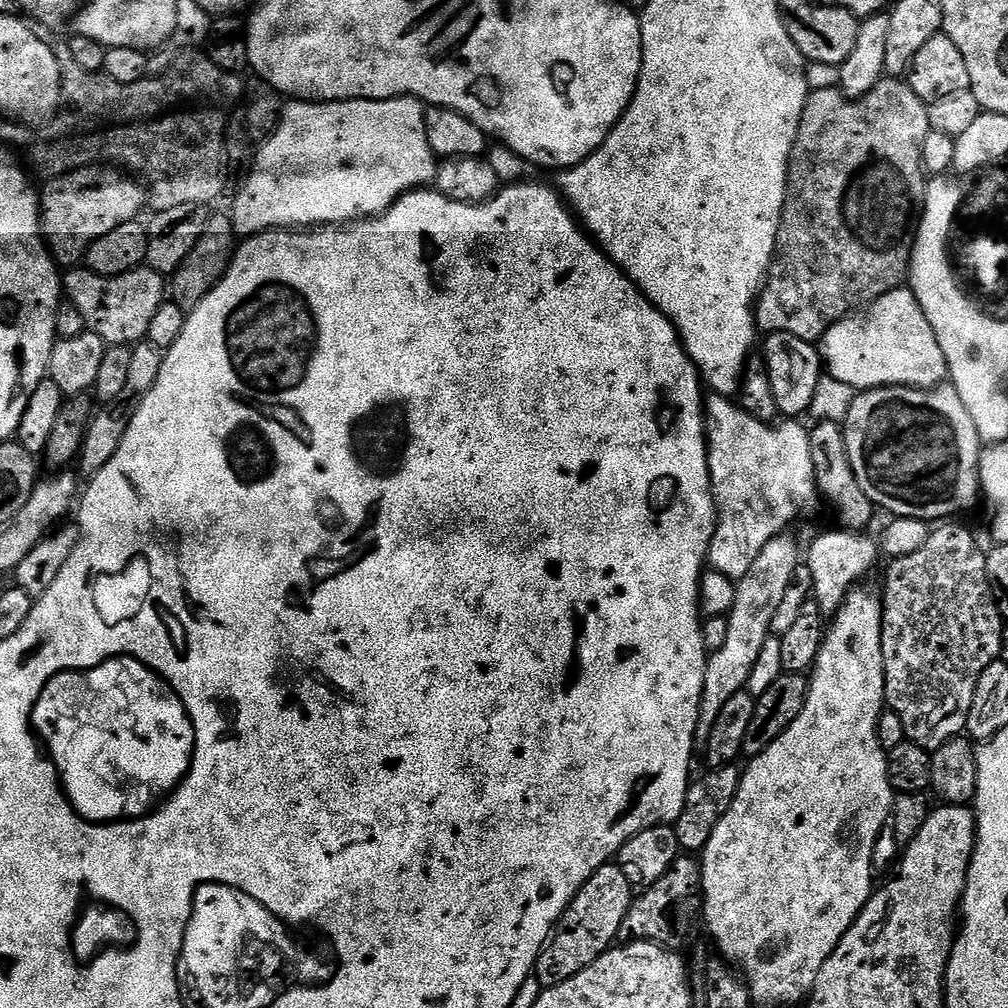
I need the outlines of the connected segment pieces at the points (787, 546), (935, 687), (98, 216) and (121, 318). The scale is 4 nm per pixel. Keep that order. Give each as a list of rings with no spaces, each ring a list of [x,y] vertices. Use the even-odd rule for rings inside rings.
[[[792,534],[775,536],[766,544],[762,554],[758,554],[754,566],[750,566],[748,573],[737,583],[734,606],[727,615],[730,630],[726,633],[726,643],[709,655],[706,666],[706,682],[702,686],[700,699],[700,720],[696,724],[697,745],[707,744],[722,706],[726,706],[734,694],[747,689],[751,671],[758,665],[763,647],[772,636],[774,614],[782,598],[786,598],[786,586],[790,586],[790,578],[794,578],[794,570],[801,562],[802,548],[796,545]]]
[[[944,522],[933,527],[928,533],[926,546],[914,554],[906,554],[906,558],[898,558],[889,563],[888,573],[884,576],[884,592],[882,591],[882,662],[884,663],[884,703],[898,718],[902,718],[902,730],[905,737],[922,746],[927,752],[935,752],[947,740],[955,740],[965,735],[970,706],[974,706],[974,690],[978,690],[978,678],[982,678],[982,670],[1000,658],[1002,646],[1002,630],[1006,627],[1005,617],[1000,615],[992,587],[986,574],[986,552],[978,541],[972,537],[968,528],[956,522]]]
[[[112,166],[76,168],[57,175],[45,188],[42,188],[42,232],[46,237],[52,259],[56,261],[57,265],[79,265],[87,257],[88,248],[94,241],[110,234],[110,230],[118,230],[118,226],[133,223],[139,217],[136,215],[143,210],[144,204],[146,208],[145,189],[131,175],[128,177],[123,174],[128,175]]]
[[[76,266],[62,276],[62,292],[67,303],[82,314],[85,329],[104,340],[108,346],[135,346],[147,337],[150,318],[158,306],[166,303],[166,280],[147,266],[124,272],[121,276],[97,276],[87,267]]]

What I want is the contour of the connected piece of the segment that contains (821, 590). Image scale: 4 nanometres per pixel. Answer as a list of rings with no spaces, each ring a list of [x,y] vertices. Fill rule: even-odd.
[[[835,530],[836,532],[824,532],[809,548],[806,548],[806,563],[810,574],[814,574],[814,586],[812,587],[812,599],[818,602],[818,606],[825,614],[835,614],[844,605],[844,600],[849,592],[857,587],[859,580],[864,580],[872,572],[872,567],[882,560],[880,545],[860,530]]]

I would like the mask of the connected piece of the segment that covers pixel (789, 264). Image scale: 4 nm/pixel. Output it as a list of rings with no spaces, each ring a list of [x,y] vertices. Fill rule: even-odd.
[[[881,78],[874,86],[874,90],[870,90],[859,100],[849,100],[839,87],[817,92],[809,91],[808,101],[802,110],[798,134],[794,138],[794,146],[788,159],[788,189],[784,195],[784,214],[780,218],[776,255],[772,257],[772,265],[768,268],[764,287],[760,289],[754,309],[756,327],[761,333],[785,332],[794,334],[794,338],[819,342],[824,339],[826,330],[830,330],[830,326],[834,326],[845,316],[867,308],[887,292],[905,287],[912,267],[912,246],[916,243],[915,231],[920,223],[928,193],[929,177],[924,171],[922,162],[922,142],[926,142],[926,134],[929,131],[928,105],[922,98],[918,98],[918,94],[914,94],[914,90],[910,90],[910,86],[903,79]]]

